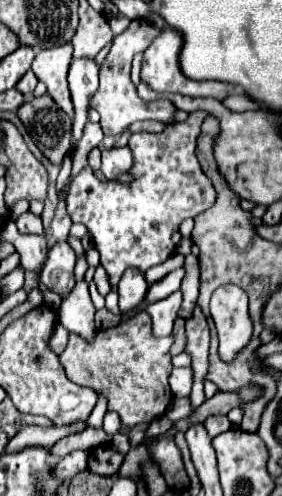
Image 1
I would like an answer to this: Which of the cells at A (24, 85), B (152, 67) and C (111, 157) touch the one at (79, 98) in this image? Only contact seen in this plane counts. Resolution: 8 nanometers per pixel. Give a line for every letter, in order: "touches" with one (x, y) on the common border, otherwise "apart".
A: apart
B: apart
C: apart

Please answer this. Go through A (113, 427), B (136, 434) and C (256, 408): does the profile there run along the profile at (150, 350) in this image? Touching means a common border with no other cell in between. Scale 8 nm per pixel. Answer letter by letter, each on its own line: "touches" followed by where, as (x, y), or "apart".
A: touches (117, 415)
B: touches (135, 425)
C: apart

